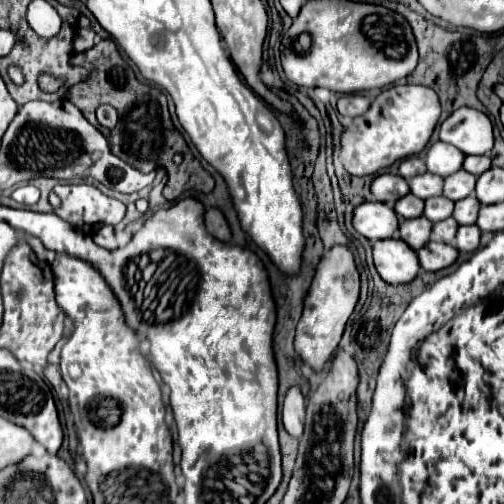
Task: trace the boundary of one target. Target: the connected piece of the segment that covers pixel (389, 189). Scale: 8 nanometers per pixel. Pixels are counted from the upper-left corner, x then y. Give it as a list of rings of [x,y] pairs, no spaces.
[[[380,174],[372,180],[372,196],[378,202],[386,202],[386,204],[394,204],[394,200],[406,196],[410,192],[408,182],[402,176],[396,174]]]

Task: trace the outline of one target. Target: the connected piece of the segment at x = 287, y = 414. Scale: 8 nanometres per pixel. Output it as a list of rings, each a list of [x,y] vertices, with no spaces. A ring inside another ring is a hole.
[[[290,386],[282,404],[282,422],[286,432],[300,438],[304,428],[304,396],[298,386]]]

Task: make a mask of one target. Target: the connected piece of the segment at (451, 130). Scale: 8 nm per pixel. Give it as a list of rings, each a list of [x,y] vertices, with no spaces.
[[[460,108],[442,122],[440,140],[456,146],[464,154],[488,154],[494,146],[492,122],[484,112]]]

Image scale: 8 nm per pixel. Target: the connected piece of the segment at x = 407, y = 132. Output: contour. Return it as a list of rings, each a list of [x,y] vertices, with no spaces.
[[[404,84],[382,90],[370,104],[368,112],[364,116],[356,116],[352,124],[348,124],[342,132],[340,160],[346,172],[352,176],[376,174],[396,160],[422,152],[434,132],[438,118],[440,104],[432,88]]]

